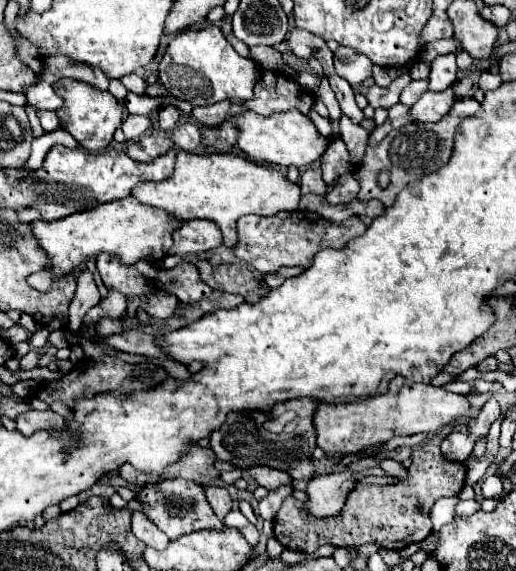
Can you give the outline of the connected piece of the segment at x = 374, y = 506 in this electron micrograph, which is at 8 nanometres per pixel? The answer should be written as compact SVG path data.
M454 424L442 428L434 438L430 438L424 446L416 446L412 452L412 466L404 480L388 488L374 488L374 486L356 486L334 518L314 518L308 514L296 498L292 498L292 508L286 508L274 520L274 536L280 544L290 550L298 552L314 552L324 544L332 546L362 546L362 544L376 544L390 550L402 550L414 542L424 540L432 532L430 522L430 508L442 496L458 496L468 466L464 462L452 462L440 452L440 442L452 434L464 432L470 434L466 424Z

